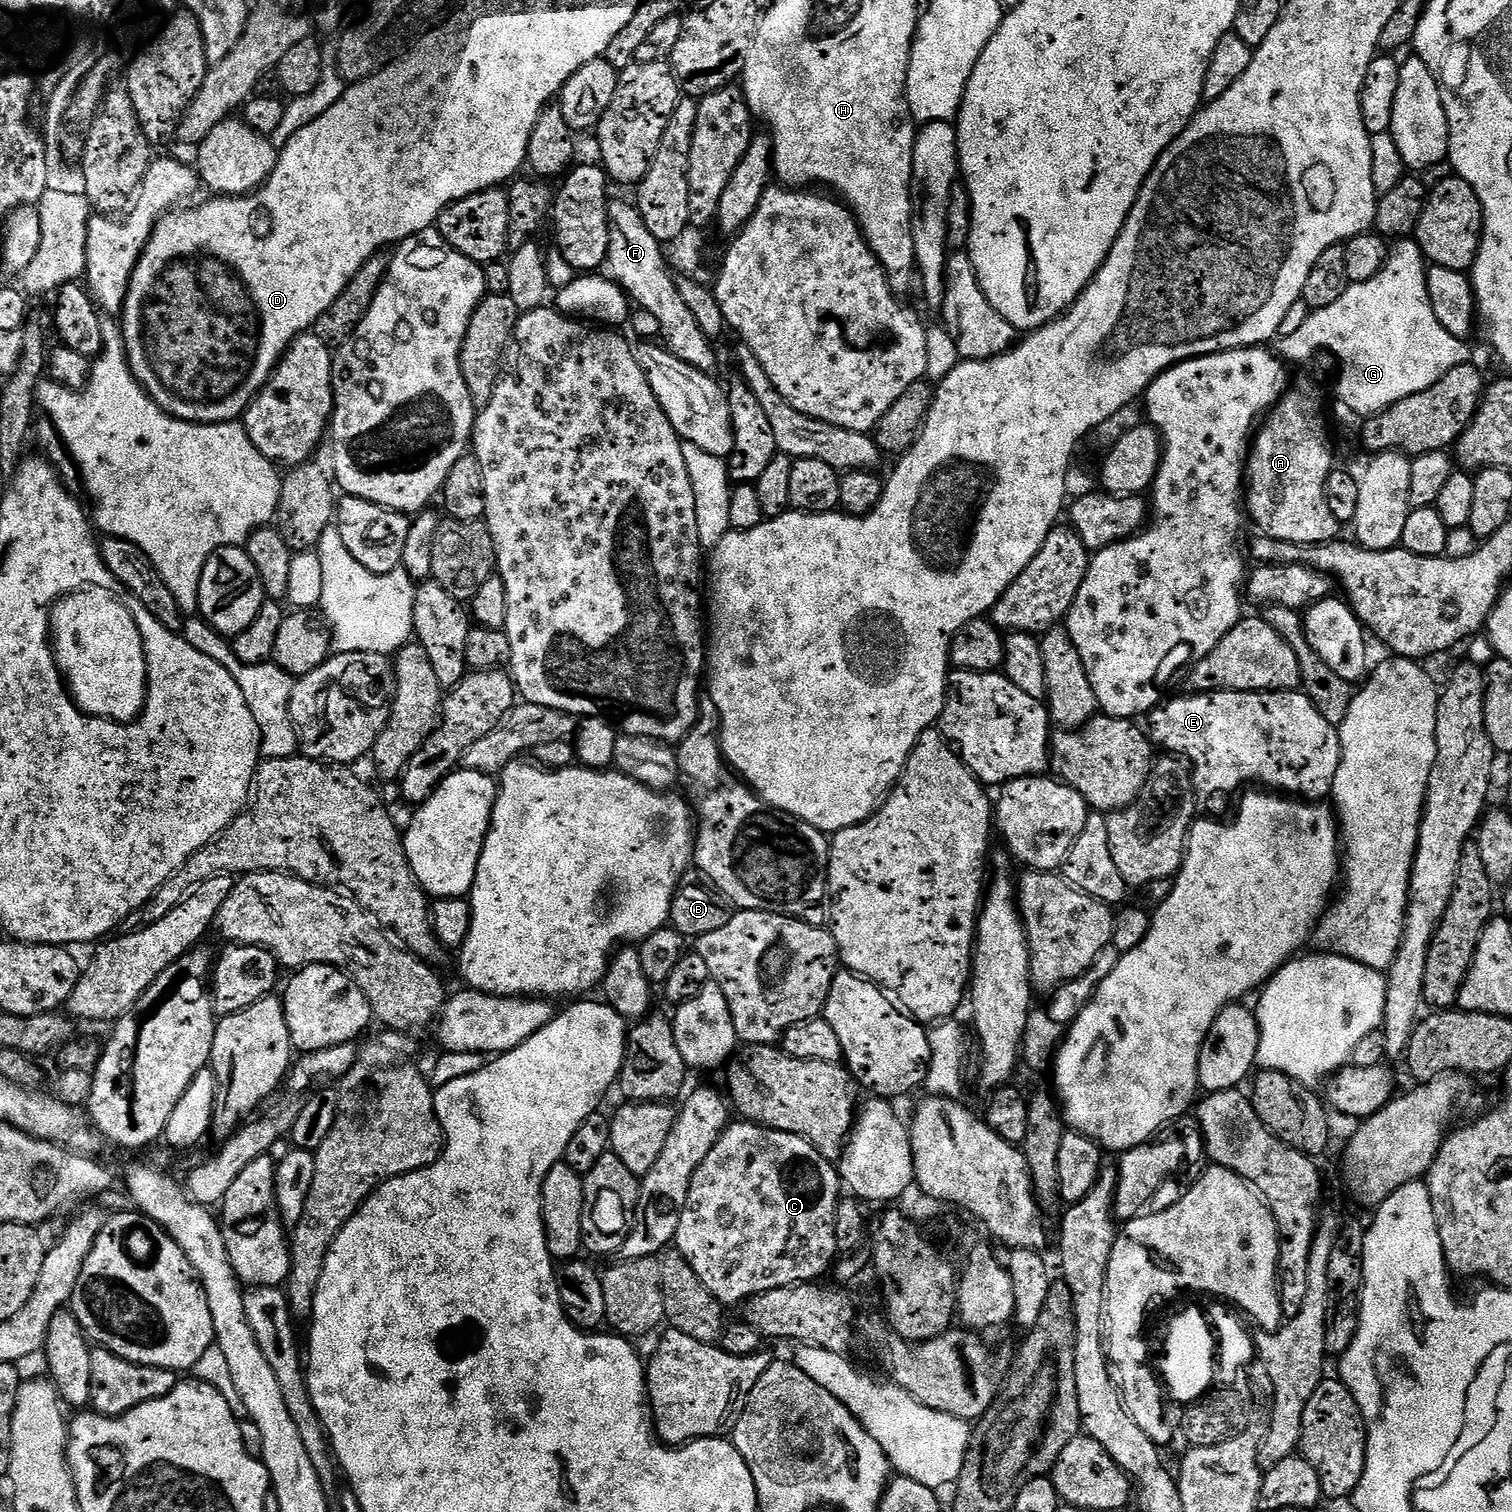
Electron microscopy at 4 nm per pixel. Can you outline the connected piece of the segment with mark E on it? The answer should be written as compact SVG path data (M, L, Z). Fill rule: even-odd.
M1303 691L1183 695L1151 713L1150 739L1157 749L1164 748L1160 750L1181 757L1191 765L1196 806L1205 817L1216 818L1224 814L1220 812L1227 810L1228 796L1235 797L1249 786L1263 786L1308 802L1320 802L1331 797L1334 778L1340 769L1340 734L1337 725L1326 722L1326 718L1318 714L1314 702Z

